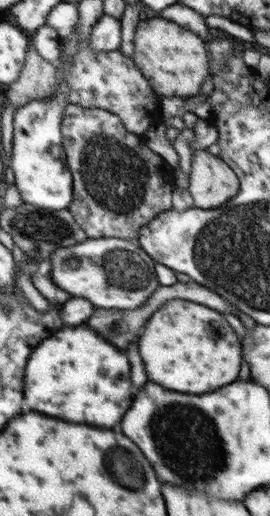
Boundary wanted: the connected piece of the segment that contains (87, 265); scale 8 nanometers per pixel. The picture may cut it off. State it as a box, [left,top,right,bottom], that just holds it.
[51,237,159,309]

